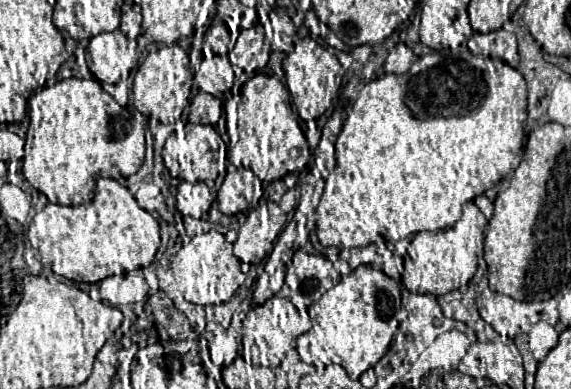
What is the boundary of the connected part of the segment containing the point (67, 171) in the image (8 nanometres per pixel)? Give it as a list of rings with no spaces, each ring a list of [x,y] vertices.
[[[67,78],[37,90],[29,100],[29,120],[23,174],[53,204],[89,202],[97,176],[127,178],[143,164],[143,118],[135,114],[131,118],[123,116],[121,106],[95,78]]]

